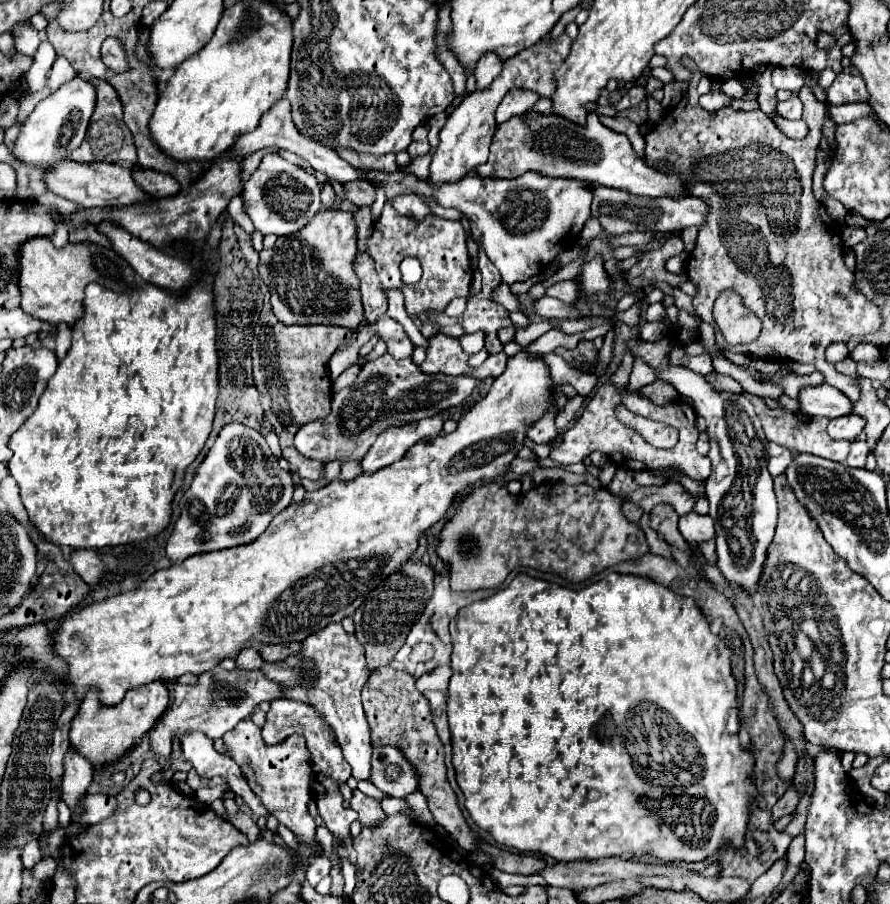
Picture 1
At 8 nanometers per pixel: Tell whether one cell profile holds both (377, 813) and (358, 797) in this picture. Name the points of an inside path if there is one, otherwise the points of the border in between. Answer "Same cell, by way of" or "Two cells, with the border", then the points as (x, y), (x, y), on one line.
Same cell, by way of (374, 813)

